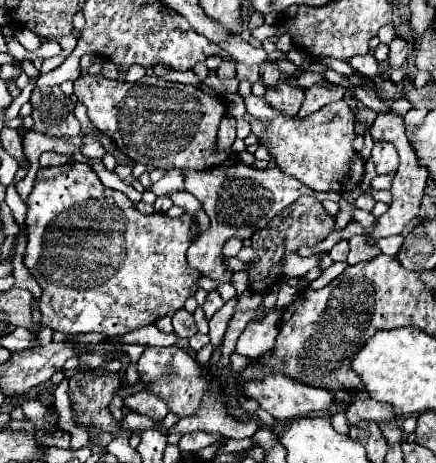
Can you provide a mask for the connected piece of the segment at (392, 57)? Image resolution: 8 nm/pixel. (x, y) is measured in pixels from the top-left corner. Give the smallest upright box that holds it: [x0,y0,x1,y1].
[389,38,408,68]

